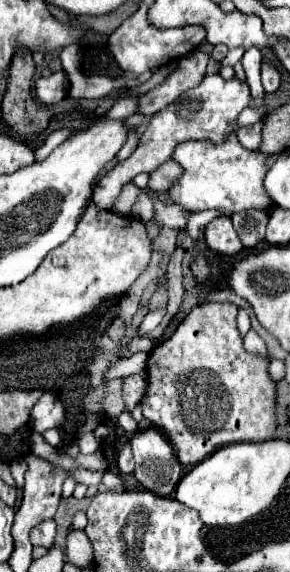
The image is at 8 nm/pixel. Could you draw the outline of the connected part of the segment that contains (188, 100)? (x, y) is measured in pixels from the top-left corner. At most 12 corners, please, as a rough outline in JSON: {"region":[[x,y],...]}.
{"region":[[206,76],[150,118],[128,160],[100,178],[110,210],[126,182],[176,144],[222,142],[250,102],[238,78]]}

